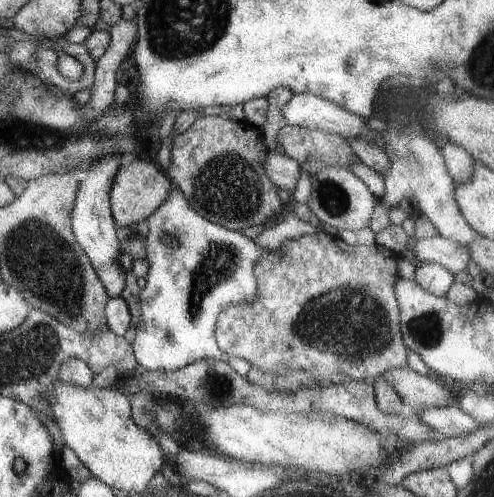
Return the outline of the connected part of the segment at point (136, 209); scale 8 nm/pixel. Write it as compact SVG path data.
M137 156L126 159L114 177L109 194L114 222L118 227L127 227L146 221L164 204L172 186L171 179L166 177L152 160L141 160Z

